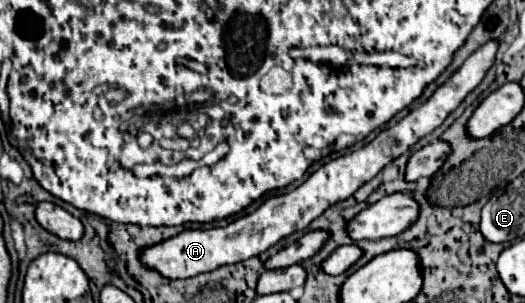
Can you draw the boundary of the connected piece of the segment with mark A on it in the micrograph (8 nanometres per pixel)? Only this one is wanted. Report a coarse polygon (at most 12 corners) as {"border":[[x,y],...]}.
{"border":[[498,39],[374,141],[228,227],[142,251],[186,279],[256,257],[352,197],[480,85]]}

